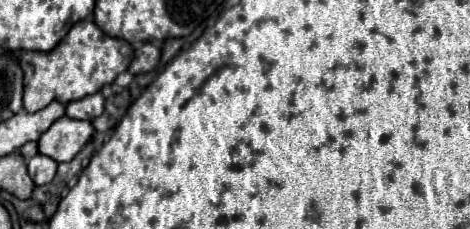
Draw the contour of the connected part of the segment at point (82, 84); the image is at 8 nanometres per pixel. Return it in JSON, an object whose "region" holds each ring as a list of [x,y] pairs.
{"region":[[[84,19],[76,23],[52,51],[18,51],[16,57],[24,69],[24,109],[34,113],[44,109],[50,101],[66,105],[98,93],[104,85],[110,85],[122,71],[128,69],[128,63],[132,61],[132,45],[124,39],[104,35],[94,21]]]}

